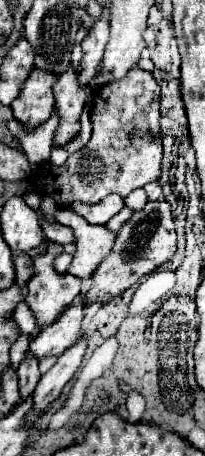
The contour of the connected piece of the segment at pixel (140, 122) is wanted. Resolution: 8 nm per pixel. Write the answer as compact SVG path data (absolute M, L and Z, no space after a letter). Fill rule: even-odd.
M133 68L123 80L107 84L93 94L91 124L93 134L89 144L71 154L63 168L47 168L49 180L39 182L39 190L57 200L61 208L71 208L75 200L95 204L107 194L127 196L135 188L155 182L161 174L161 126L159 126L159 86L155 78Z

